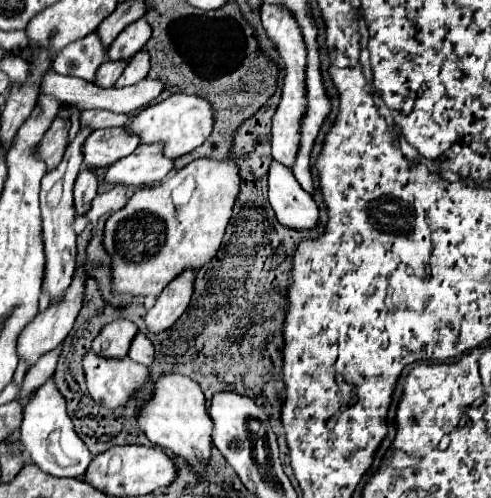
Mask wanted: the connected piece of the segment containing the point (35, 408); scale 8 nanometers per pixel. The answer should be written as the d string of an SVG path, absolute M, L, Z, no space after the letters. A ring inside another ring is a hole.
M54 379L46 381L38 393L26 403L24 407L24 421L20 427L20 441L24 445L26 455L46 473L54 477L74 477L84 479L84 473L92 461L92 455L88 453L88 447L84 441L74 433L72 421L66 413L66 401L60 397Z

